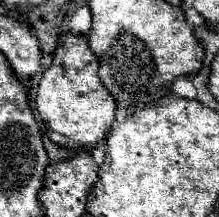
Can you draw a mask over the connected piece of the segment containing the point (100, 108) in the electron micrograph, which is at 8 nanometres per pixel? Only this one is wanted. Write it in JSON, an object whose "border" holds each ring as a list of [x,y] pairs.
{"border":[[[63,34],[53,54],[53,64],[43,70],[37,88],[37,110],[49,130],[49,138],[67,148],[95,146],[107,136],[115,122],[115,98],[103,86],[99,74],[99,58],[91,52],[83,34]]]}

